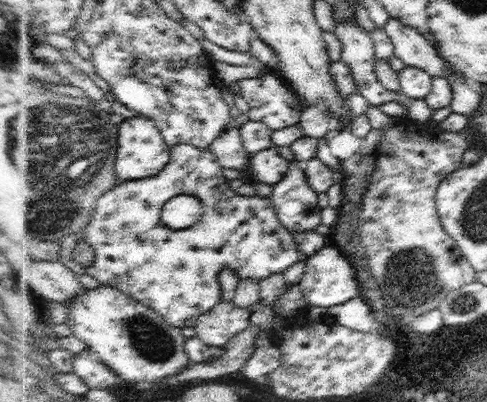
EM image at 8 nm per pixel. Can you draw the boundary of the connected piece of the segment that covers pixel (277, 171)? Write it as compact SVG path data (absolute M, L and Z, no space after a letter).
M274 147L255 153L251 158L251 167L246 172L254 183L272 184L280 183L291 170L291 161Z

